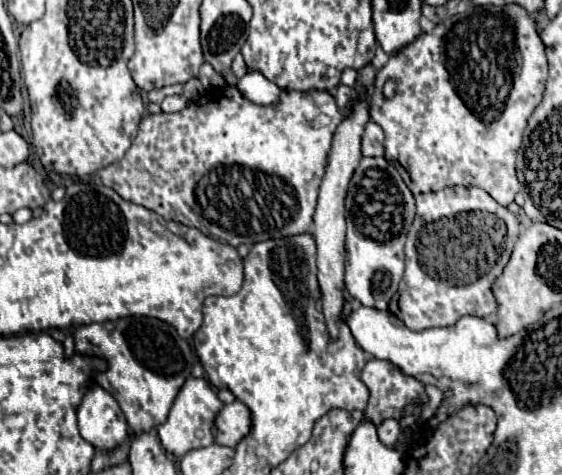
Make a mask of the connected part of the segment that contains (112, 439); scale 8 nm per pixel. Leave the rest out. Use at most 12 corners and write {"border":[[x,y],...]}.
{"border":[[99,384],[87,388],[77,420],[97,450],[127,438],[117,400]]}

